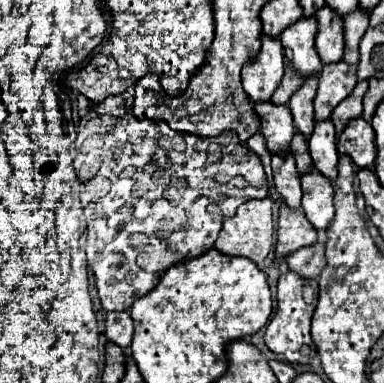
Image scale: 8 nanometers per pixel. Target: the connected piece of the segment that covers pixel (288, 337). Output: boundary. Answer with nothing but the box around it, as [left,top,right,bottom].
[266,270,314,364]

